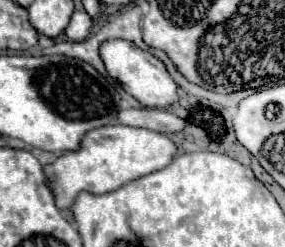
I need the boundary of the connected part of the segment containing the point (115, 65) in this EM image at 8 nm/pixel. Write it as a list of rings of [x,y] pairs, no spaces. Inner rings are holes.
[[[111,39],[105,41],[101,45],[101,59],[109,71],[109,75],[113,79],[117,79],[121,83],[121,87],[133,95],[141,105],[145,107],[169,107],[175,101],[181,99],[181,87],[171,79],[171,75],[167,73],[163,61],[159,61],[157,57],[153,57],[149,51],[139,49],[135,43],[131,41],[123,41],[123,39]]]

